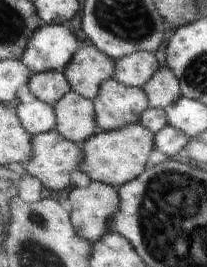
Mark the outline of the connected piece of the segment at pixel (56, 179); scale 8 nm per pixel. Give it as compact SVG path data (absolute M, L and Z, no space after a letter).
M55 129L31 140L33 156L20 170L34 176L47 189L59 191L71 185L71 174L81 170L82 144L69 142Z

